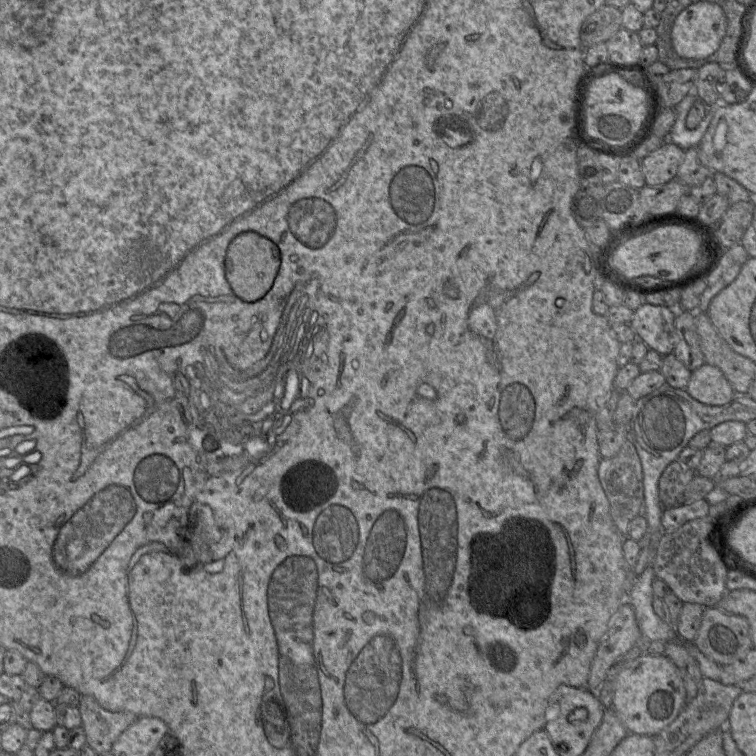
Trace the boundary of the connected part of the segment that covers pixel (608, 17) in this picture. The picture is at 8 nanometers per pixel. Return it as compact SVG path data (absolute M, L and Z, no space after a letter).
M604 4L582 23L581 44L584 49L608 41L622 27L621 9Z

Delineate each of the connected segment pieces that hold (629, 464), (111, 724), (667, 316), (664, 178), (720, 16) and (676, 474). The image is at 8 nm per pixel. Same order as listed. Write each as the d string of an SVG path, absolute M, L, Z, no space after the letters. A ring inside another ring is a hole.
M626 439L619 452L611 458L601 458L598 477L610 505L613 522L624 537L628 538L630 522L642 514L644 507L644 489L642 465L634 444Z
M89 695L81 696L78 708L86 743L98 755L110 752L117 738L139 718L132 712L106 710Z
M643 303L634 311L629 324L637 340L665 356L673 353L676 345L675 319L674 312L668 307Z
M669 140L641 160L641 169L646 185L656 186L677 179L678 168L684 158L684 152Z
M700 1L682 10L672 26L672 45L685 59L714 54L726 33L727 17L715 3Z
M679 460L671 462L665 468L658 482L659 499L663 509L684 504L684 492L695 475L696 471Z

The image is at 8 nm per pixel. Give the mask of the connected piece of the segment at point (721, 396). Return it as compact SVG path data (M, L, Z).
M708 363L692 371L686 391L697 401L710 406L725 405L736 395L724 373Z

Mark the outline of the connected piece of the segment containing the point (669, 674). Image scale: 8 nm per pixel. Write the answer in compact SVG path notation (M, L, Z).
M642 654L638 658L626 664L616 675L614 680L614 695L612 700L612 706L611 708L606 709L612 709L615 711L615 713L617 714L617 716L619 717L619 719L621 720L621 722L623 723L624 727L626 728L629 734L656 736L678 717L678 715L680 714L685 705L686 705L686 691L683 684L681 673L679 669L675 666L675 664L665 655Z

